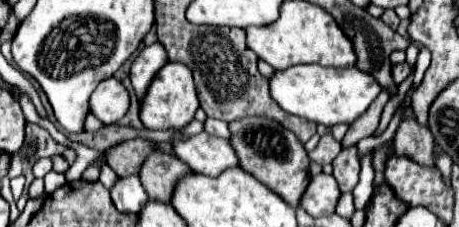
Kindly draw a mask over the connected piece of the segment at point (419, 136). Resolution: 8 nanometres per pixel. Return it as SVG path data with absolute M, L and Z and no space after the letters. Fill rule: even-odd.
M411 106L403 110L403 120L395 132L395 152L399 156L413 156L419 164L435 166L433 136L427 126L421 126L415 120Z

